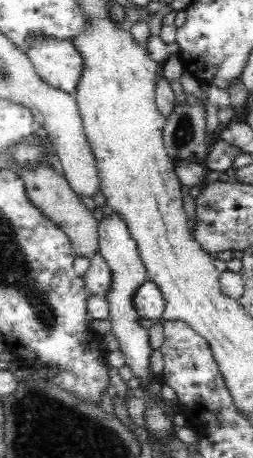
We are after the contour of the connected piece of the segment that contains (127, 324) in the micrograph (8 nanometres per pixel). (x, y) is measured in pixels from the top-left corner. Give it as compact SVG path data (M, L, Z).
M117 214L103 218L98 223L98 234L98 249L100 249L102 258L105 259L112 271L112 286L106 295L112 321L109 332L114 333L115 337L119 339L119 347L125 355L127 367L131 368L135 377L141 379L140 387L145 391L147 381L151 381L152 378L151 374L149 374L149 353L151 353L152 349L149 346L148 331L137 323L140 317L137 316L137 312L135 312L135 308L131 304L133 291L146 280L145 266L143 266L143 262L139 258L135 240L131 239L125 222Z

